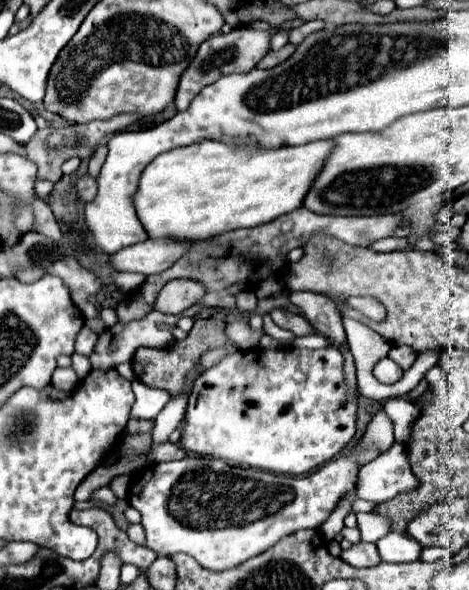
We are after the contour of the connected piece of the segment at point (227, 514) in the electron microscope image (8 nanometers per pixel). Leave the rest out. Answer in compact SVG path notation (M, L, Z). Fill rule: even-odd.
M385 412L373 416L367 432L349 452L305 476L237 468L217 458L187 456L175 462L159 462L155 470L153 464L147 466L131 484L129 502L141 512L147 546L157 556L183 552L207 570L229 570L297 530L319 528L337 504L355 492L359 474L355 450L365 450L367 446L375 446L379 454L393 446L393 423Z

